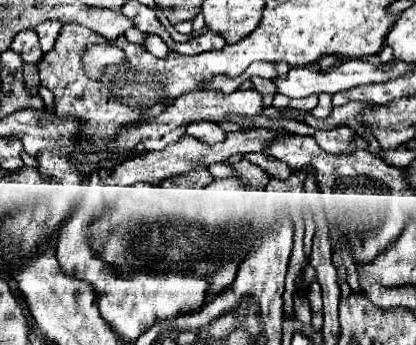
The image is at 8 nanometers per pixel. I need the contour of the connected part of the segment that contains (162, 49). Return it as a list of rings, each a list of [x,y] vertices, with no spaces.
[[[148,36],[146,38],[146,48],[150,50],[150,54],[154,54],[156,58],[168,58],[170,48],[158,38],[158,36]]]

